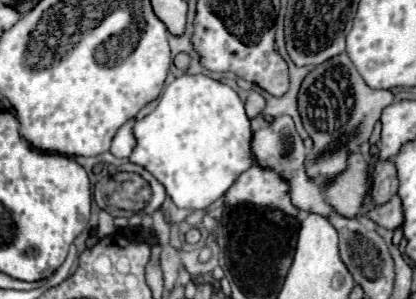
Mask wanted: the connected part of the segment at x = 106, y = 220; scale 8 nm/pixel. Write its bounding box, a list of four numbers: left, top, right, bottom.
[98,211,116,237]

